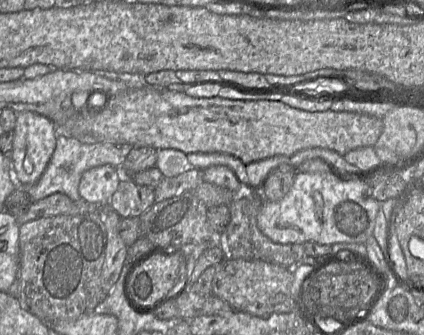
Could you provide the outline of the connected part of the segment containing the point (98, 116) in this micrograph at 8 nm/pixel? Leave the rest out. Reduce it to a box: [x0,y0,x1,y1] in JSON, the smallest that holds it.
[56,86,383,165]

